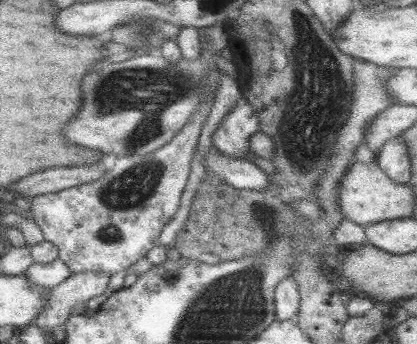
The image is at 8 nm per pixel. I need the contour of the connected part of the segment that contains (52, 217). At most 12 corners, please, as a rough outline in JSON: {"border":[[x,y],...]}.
{"border":[[203,105],[166,146],[30,199],[73,274],[115,275],[160,245]]}

